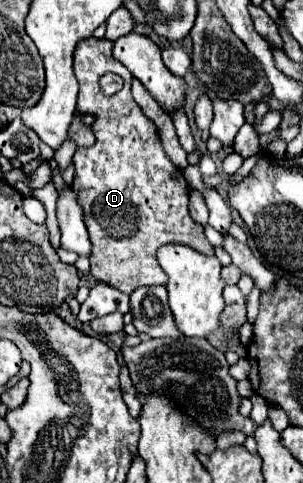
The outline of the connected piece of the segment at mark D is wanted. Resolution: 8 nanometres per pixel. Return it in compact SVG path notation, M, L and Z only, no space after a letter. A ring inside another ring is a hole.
M88 38L88 40L78 42L74 50L74 74L80 82L78 110L84 114L96 114L96 122L92 124L96 144L90 148L76 148L76 154L72 158L76 166L72 188L78 194L78 202L84 210L84 222L86 222L90 244L92 244L92 254L90 254L92 276L98 282L104 282L104 284L110 284L122 290L124 294L132 294L140 286L168 282L166 272L160 268L156 260L156 250L160 246L170 244L170 242L180 242L180 244L188 244L196 248L202 254L214 254L214 248L212 244L208 244L202 226L190 218L190 212L188 212L190 188L184 180L184 172L176 168L170 162L170 158L164 154L156 126L142 114L140 106L134 102L130 94L132 76L124 68L124 64L112 56L112 44L114 42L108 38L102 38L102 40ZM106 72L114 72L122 76L124 80L124 88L112 98L104 96L98 88L98 78Z

